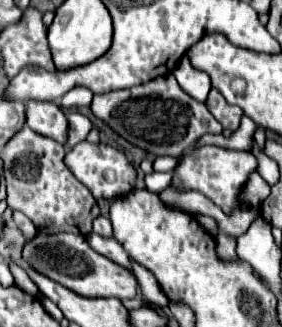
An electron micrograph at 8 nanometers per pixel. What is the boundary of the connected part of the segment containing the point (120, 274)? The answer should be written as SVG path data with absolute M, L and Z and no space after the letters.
M39 232L35 238L27 240L27 246L23 246L21 254L23 254L23 260L33 270L39 270L39 274L51 278L53 282L59 282L61 286L75 290L75 294L83 294L87 298L119 298L119 300L137 296L135 276L129 270L117 266L115 262L91 250L87 240L79 234Z

